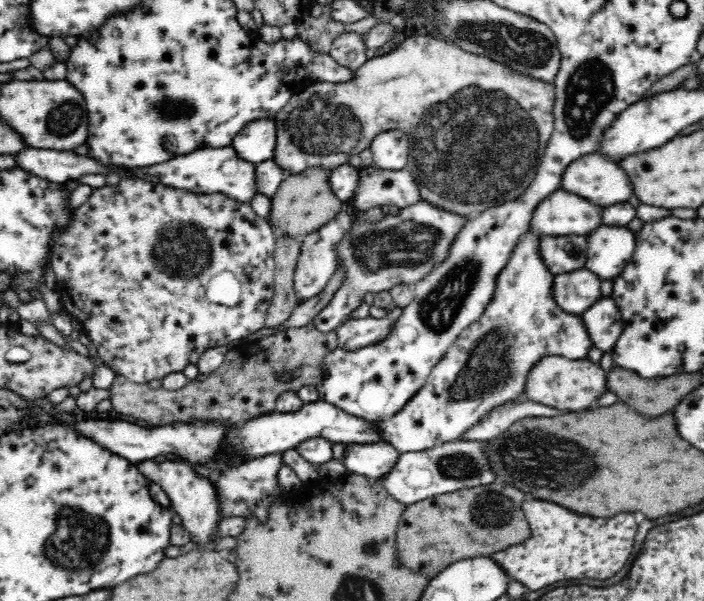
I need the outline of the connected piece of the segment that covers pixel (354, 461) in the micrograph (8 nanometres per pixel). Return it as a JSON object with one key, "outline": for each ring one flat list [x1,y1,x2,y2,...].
{"outline":[[390,443,350,444,342,459,348,472,368,477,372,481,384,480,396,466,400,451]]}

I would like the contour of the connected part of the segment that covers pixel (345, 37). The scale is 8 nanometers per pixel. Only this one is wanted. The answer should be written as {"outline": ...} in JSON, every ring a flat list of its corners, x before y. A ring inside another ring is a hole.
{"outline":[[344,31,334,39,329,55,340,63,340,66,348,66,356,71,368,60,366,48,363,34,356,31]]}

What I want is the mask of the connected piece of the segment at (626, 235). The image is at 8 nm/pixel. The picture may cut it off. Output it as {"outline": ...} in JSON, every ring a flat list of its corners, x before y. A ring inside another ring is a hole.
{"outline":[[600,226,590,234,586,268,602,280,614,279,628,266,636,252,636,234,622,226]]}

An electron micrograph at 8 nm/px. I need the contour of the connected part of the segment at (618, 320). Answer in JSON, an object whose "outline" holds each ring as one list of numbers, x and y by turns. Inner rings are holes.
{"outline":[[603,296,596,304,593,304,583,312,586,329,592,337,592,343,604,353,611,352,624,332,624,319,622,311,618,309,618,303,612,296]]}

